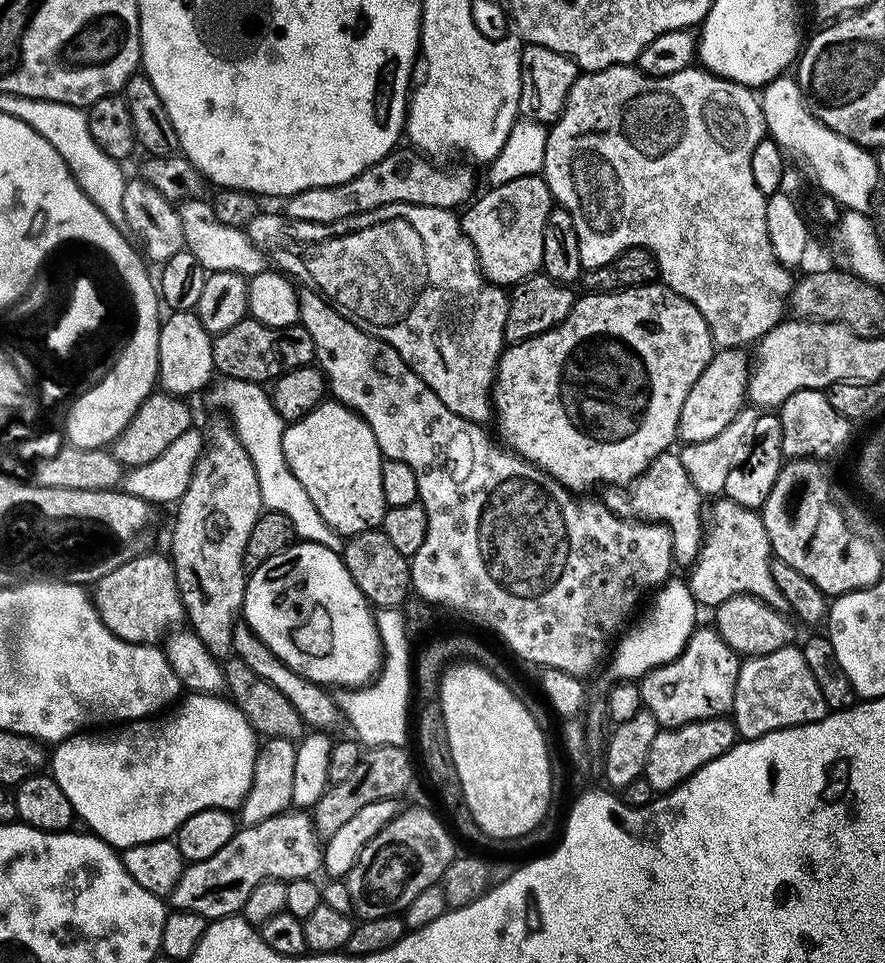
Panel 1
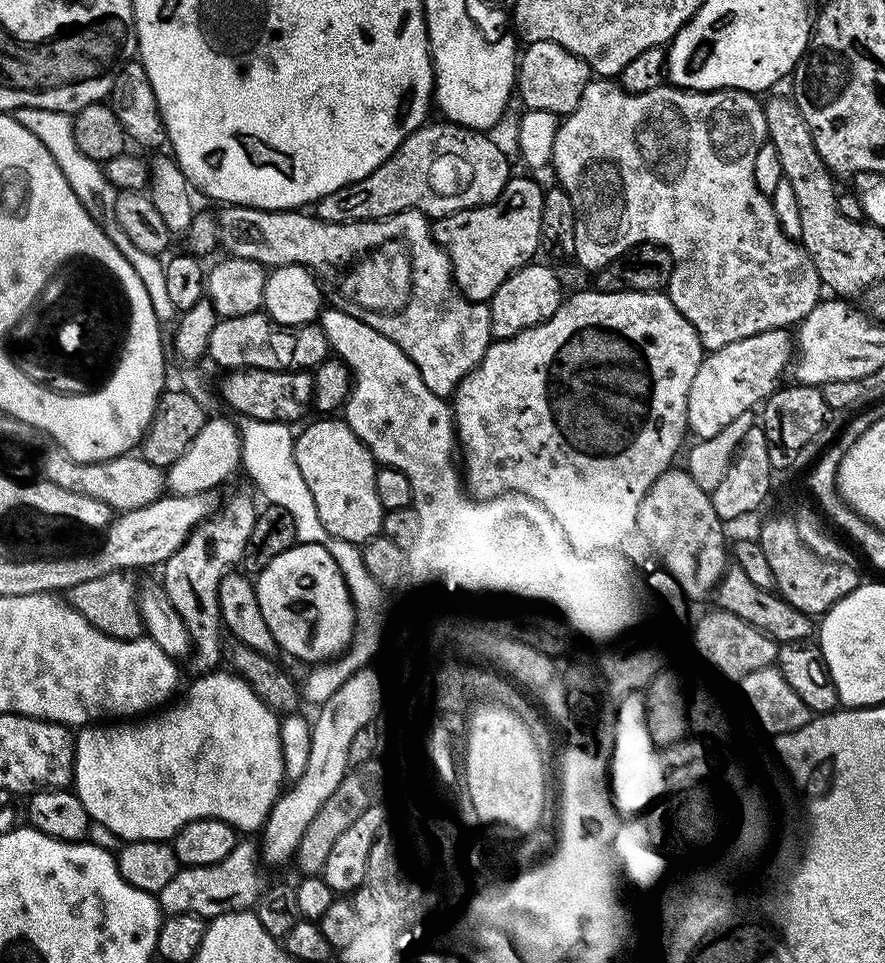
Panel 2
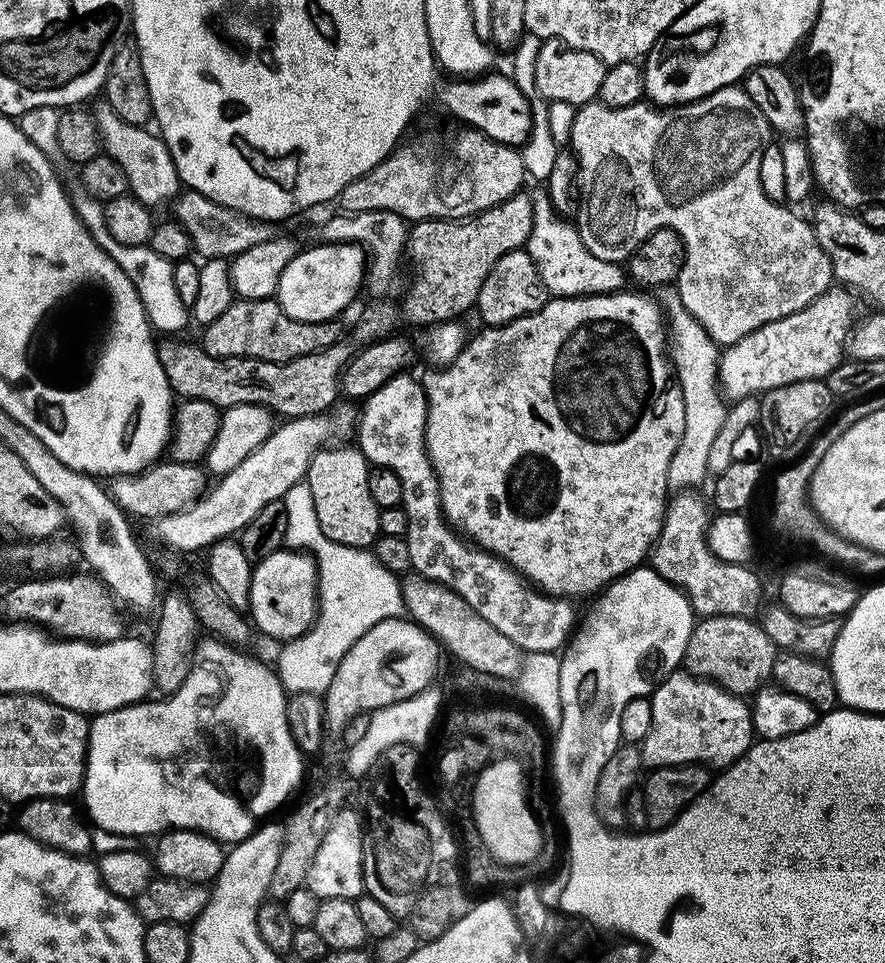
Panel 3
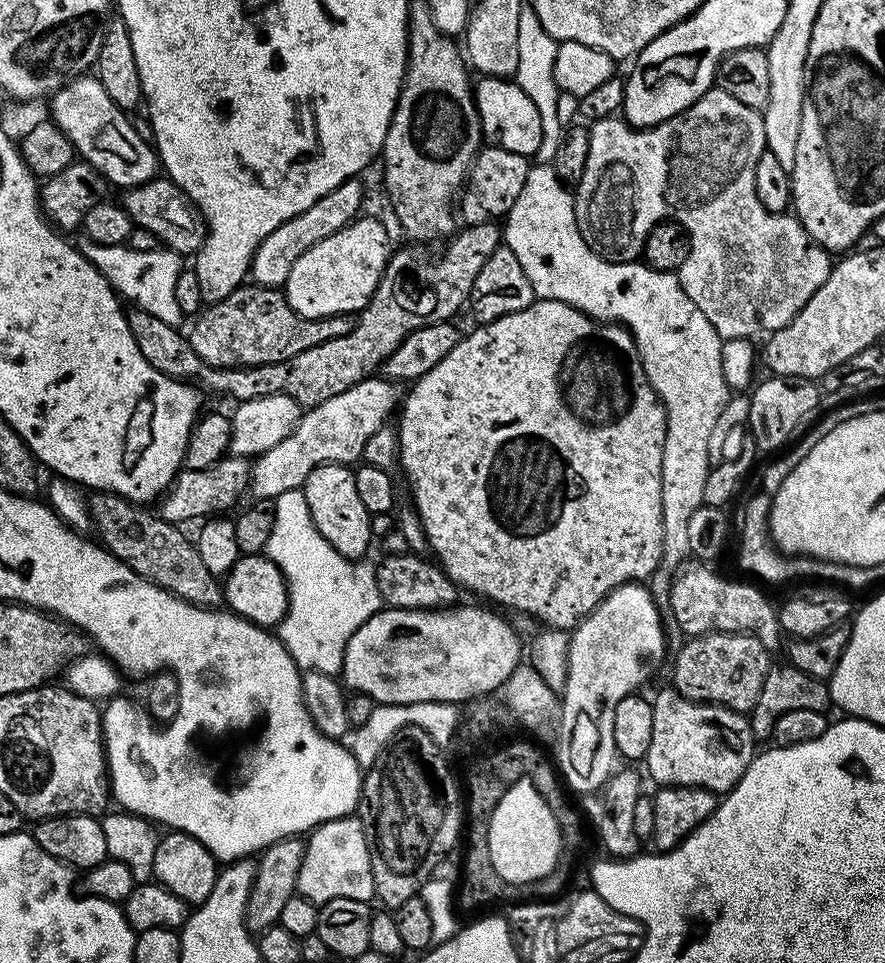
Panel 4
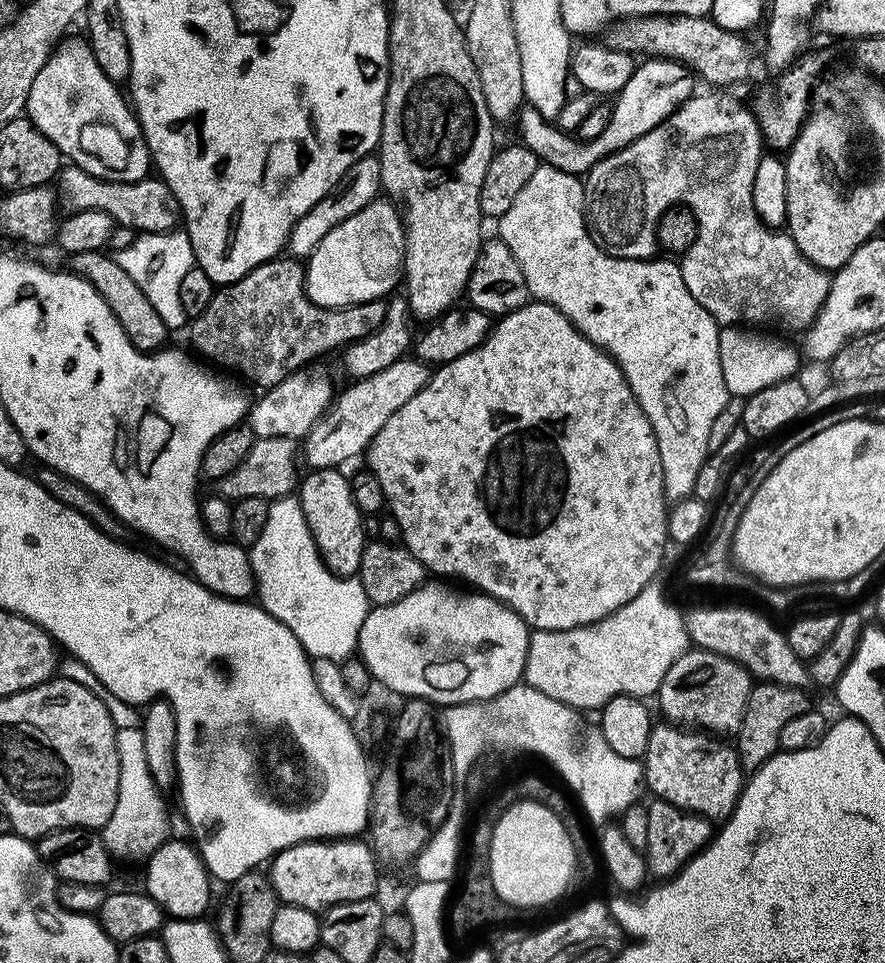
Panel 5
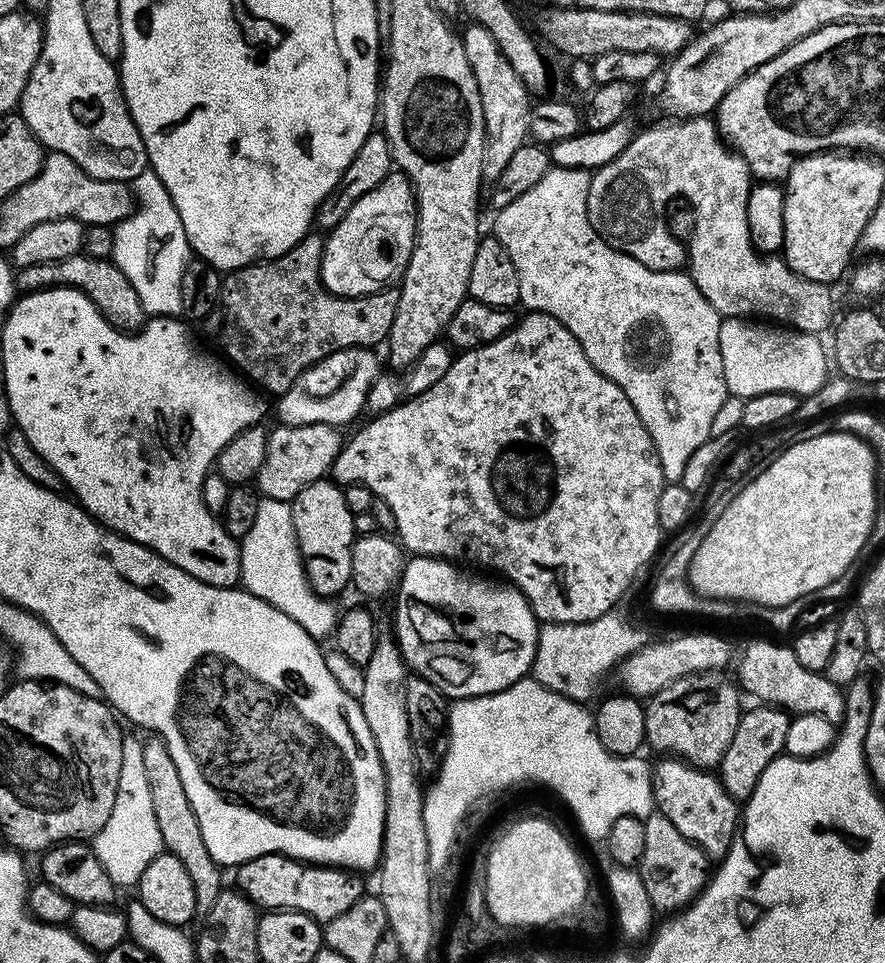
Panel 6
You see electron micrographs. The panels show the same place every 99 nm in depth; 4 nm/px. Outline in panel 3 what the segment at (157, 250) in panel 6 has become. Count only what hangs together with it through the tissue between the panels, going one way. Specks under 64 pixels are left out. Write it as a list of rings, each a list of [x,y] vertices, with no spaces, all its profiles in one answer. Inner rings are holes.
[[[81,207],[79,209],[80,220],[86,226],[89,234],[96,239],[98,246],[102,246],[102,250],[106,250],[106,254],[110,254],[110,258],[114,258],[114,262],[118,262],[118,266],[124,271],[126,278],[130,278],[130,282],[134,282],[134,290],[138,290],[138,294],[142,298],[144,309],[148,315],[148,323],[152,325],[153,329],[184,328],[190,324],[189,305],[184,304],[182,298],[178,298],[178,290],[174,290],[173,261],[155,253],[149,246],[122,246],[118,242],[114,242],[114,238],[110,238],[110,234],[106,230],[103,207],[92,207],[96,208]]]

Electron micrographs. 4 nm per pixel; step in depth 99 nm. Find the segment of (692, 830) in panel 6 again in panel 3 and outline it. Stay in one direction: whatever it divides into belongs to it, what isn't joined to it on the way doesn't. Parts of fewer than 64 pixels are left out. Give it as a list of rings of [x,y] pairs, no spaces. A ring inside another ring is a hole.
[[[674,671],[655,685],[650,699],[650,734],[642,742],[642,755],[649,769],[699,764],[723,770],[742,759],[754,743],[749,701],[703,676]]]

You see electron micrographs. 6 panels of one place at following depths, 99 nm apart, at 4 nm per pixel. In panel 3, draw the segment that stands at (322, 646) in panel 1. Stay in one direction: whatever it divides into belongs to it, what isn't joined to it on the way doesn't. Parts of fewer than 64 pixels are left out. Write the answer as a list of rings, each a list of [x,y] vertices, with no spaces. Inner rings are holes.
[[[281,550],[270,554],[252,570],[250,620],[277,642],[285,642],[303,635],[317,617],[316,562],[303,551]],[[260,627],[260,628],[259,628]]]

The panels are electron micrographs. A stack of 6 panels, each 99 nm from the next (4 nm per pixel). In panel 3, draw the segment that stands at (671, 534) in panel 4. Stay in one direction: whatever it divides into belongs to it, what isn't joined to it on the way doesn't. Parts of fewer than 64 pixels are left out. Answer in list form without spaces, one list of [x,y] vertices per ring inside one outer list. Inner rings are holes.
[[[533,191],[532,209],[534,218],[530,226],[530,238],[526,251],[534,262],[545,288],[553,297],[598,296],[605,292],[618,292],[625,287],[626,272],[619,263],[594,258],[582,242],[575,223],[569,222],[555,212],[547,191]],[[668,286],[659,293],[658,303],[666,317],[666,328],[670,333],[670,364],[674,369],[675,383],[680,385],[686,406],[686,426],[674,458],[670,458],[668,486],[672,490],[696,490],[710,473],[706,466],[710,446],[722,430],[726,415],[726,401],[718,387],[716,371],[720,368],[720,352],[706,330],[682,306],[682,298],[675,287]]]

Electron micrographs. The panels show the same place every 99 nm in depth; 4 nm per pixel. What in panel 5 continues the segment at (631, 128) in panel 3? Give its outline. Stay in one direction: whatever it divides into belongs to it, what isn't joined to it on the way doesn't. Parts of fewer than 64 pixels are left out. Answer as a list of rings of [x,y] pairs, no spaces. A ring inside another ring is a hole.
[[[704,90],[701,94],[694,94],[686,103],[680,105],[675,112],[672,112],[658,126],[654,126],[654,130],[650,130],[646,134],[642,134],[642,138],[638,138],[634,142],[630,142],[630,146],[626,146],[622,150],[618,150],[614,154],[610,154],[606,158],[602,158],[598,163],[590,169],[584,180],[584,220],[588,223],[588,230],[596,243],[600,245],[604,251],[612,256],[627,256],[629,260],[650,260],[657,255],[658,245],[656,242],[656,217],[661,216],[663,212],[672,207],[674,204],[683,204],[685,208],[690,209],[696,215],[696,221],[700,227],[700,236],[694,242],[694,246],[689,250],[686,263],[686,271],[684,272],[684,281],[690,290],[690,294],[694,294],[694,298],[698,298],[701,306],[708,311],[717,325],[720,326],[740,326],[743,320],[749,320],[752,324],[773,324],[776,328],[789,328],[797,334],[803,333],[814,322],[814,318],[820,312],[820,307],[826,302],[826,294],[830,290],[832,281],[829,273],[824,269],[814,266],[807,260],[798,250],[798,246],[794,246],[792,237],[787,231],[768,228],[758,218],[758,214],[754,210],[754,170],[758,170],[758,162],[762,155],[762,137],[760,134],[760,124],[757,122],[753,109],[748,108],[744,104],[739,104],[732,96],[727,96],[724,90]],[[644,208],[649,212],[650,216],[644,216]]]

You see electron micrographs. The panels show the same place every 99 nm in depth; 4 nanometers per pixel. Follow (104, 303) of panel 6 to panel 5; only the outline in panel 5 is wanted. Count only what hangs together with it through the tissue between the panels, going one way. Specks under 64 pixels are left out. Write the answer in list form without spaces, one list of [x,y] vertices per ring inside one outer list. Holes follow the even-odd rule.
[[[104,250],[74,252],[71,253],[70,260],[72,260],[71,271],[86,282],[90,282],[90,286],[94,286],[94,290],[98,290],[98,294],[102,294],[106,306],[110,306],[110,310],[118,318],[118,326],[122,326],[126,338],[130,338],[130,342],[139,352],[149,354],[159,352],[169,343],[170,330],[164,325],[162,318],[158,318],[158,310],[154,310],[150,298],[146,298],[146,294],[142,294],[138,282],[134,282],[134,278],[130,278],[130,274],[126,274],[126,270],[122,270],[120,261],[115,255]]]

